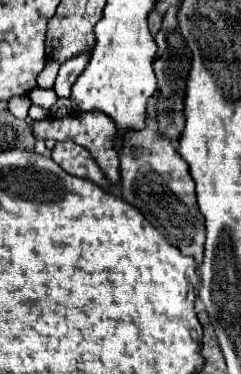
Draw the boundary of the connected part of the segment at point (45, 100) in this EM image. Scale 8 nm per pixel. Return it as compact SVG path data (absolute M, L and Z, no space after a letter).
M35 88L35 90L31 90L29 92L29 98L31 98L31 102L33 104L37 104L37 106L41 106L41 108L53 108L55 104L57 104L57 94L53 92L53 90L39 90L39 88Z

